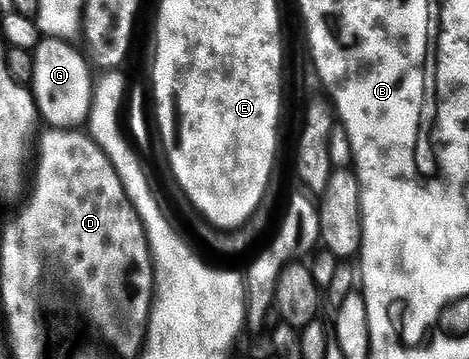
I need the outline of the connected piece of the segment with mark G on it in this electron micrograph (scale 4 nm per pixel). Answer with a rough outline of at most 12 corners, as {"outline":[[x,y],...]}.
{"outline":[[42,39],[31,91],[42,121],[80,129],[95,75],[68,40]]}

